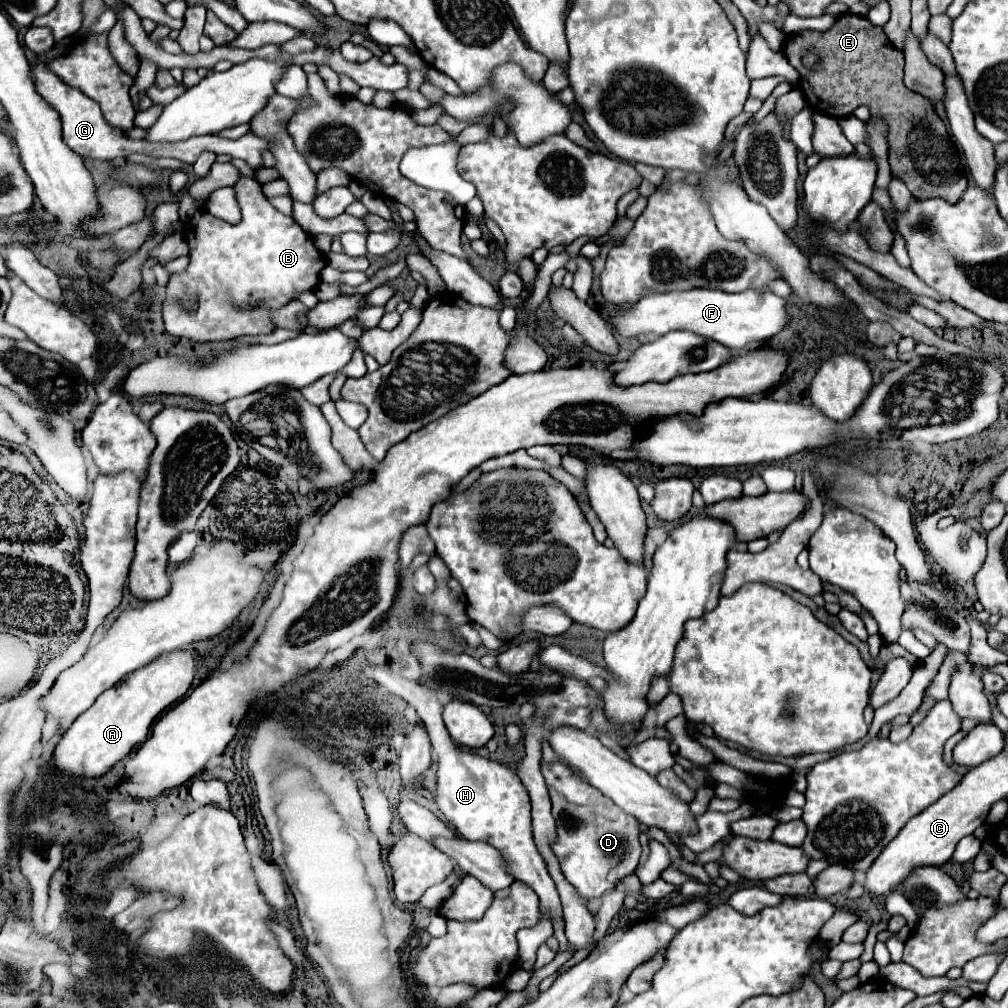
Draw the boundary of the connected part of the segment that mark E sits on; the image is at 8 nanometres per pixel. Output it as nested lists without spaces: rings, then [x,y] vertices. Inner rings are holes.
[[[841,14],[825,32],[803,30],[789,36],[783,54],[801,74],[799,88],[815,112],[839,118],[849,116],[857,106],[869,106],[871,118],[887,122],[891,172],[907,184],[913,196],[943,198],[947,202],[959,200],[967,188],[959,152],[953,152],[957,148],[933,104],[903,84],[903,54],[887,40],[883,28],[873,26],[865,16]],[[811,50],[819,56],[819,64],[803,68],[803,52]]]

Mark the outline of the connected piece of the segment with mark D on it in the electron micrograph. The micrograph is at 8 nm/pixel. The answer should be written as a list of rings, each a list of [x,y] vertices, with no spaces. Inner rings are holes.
[[[561,762],[543,766],[543,776],[547,780],[547,788],[553,800],[553,818],[557,822],[557,840],[553,842],[553,850],[561,860],[561,868],[565,878],[575,886],[575,890],[583,896],[585,902],[599,898],[603,892],[613,890],[617,882],[621,882],[627,874],[633,874],[639,858],[641,858],[641,844],[639,844],[639,822],[625,814],[613,800],[603,796],[597,788],[583,782],[579,776],[575,776],[567,766]]]

